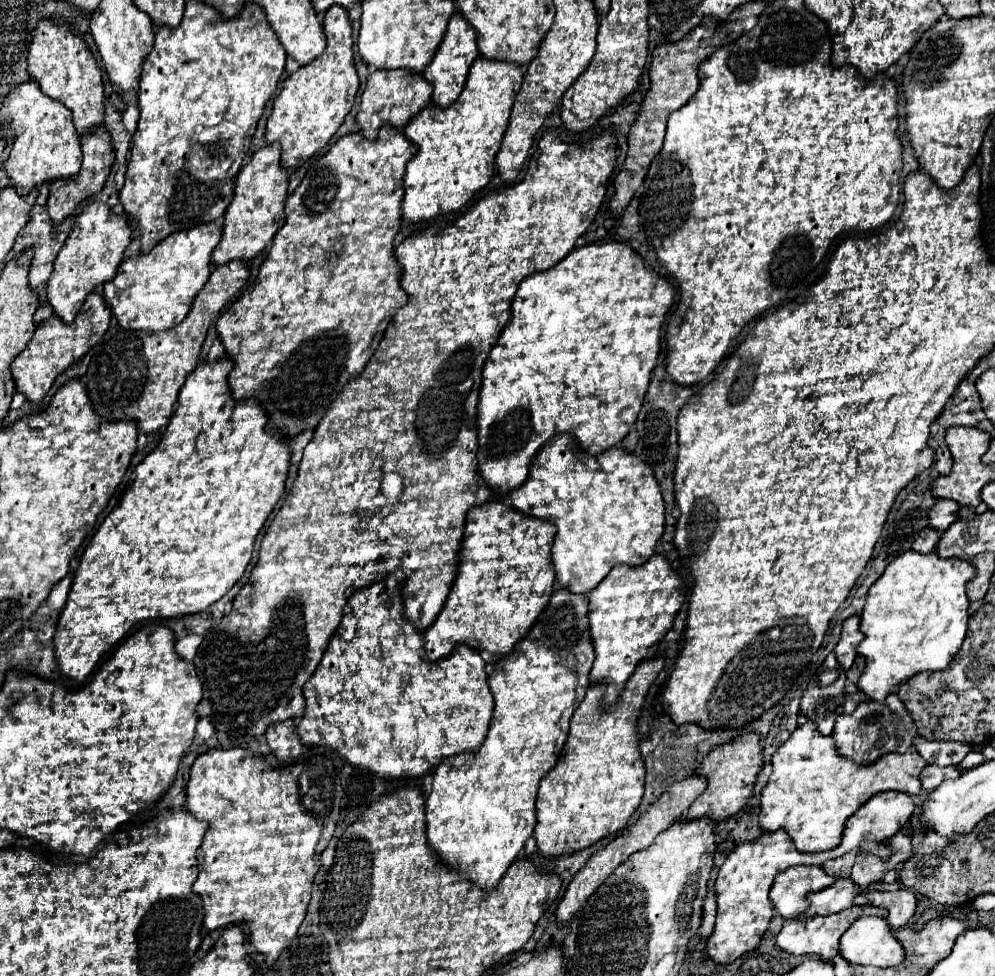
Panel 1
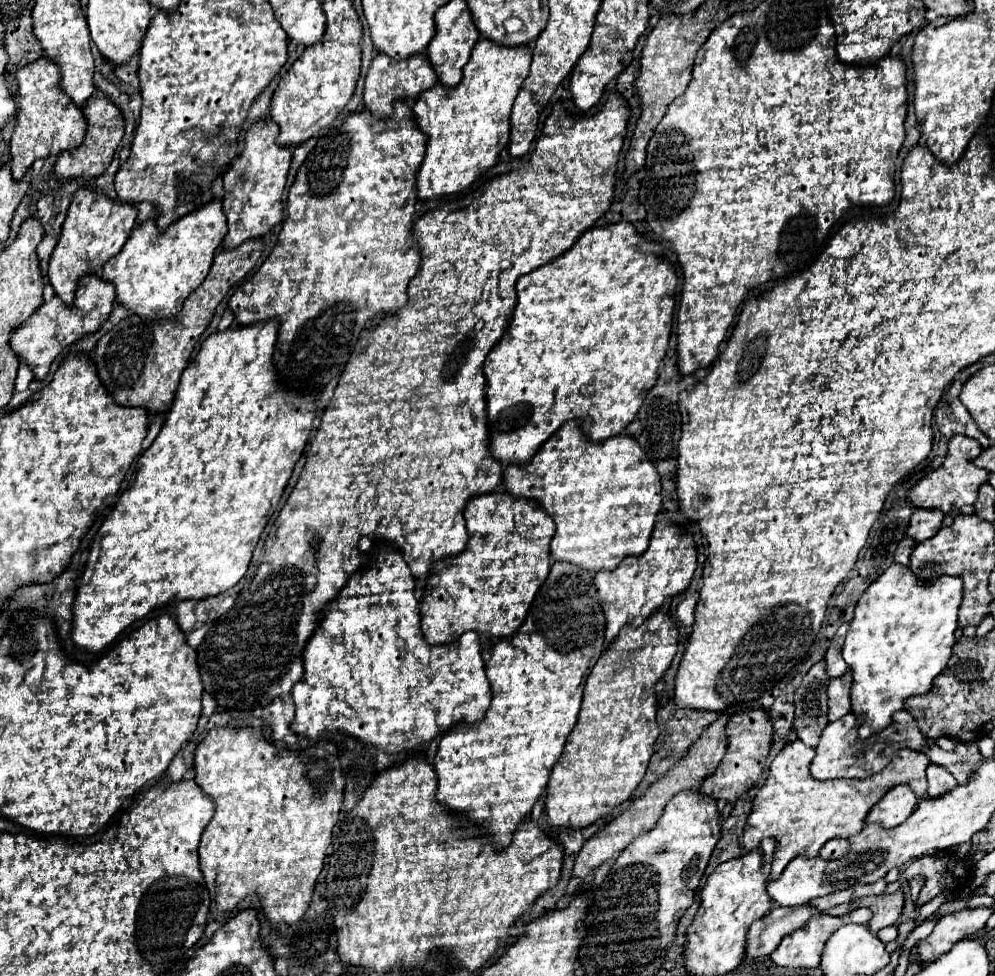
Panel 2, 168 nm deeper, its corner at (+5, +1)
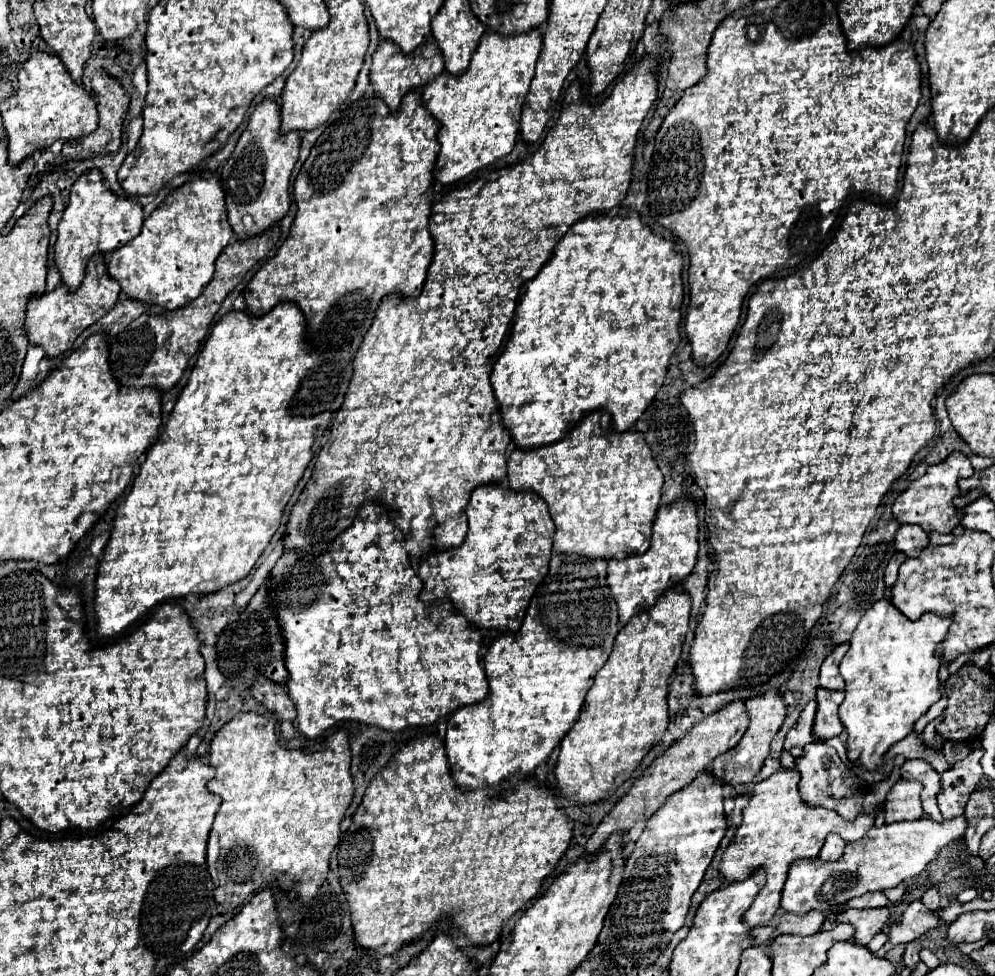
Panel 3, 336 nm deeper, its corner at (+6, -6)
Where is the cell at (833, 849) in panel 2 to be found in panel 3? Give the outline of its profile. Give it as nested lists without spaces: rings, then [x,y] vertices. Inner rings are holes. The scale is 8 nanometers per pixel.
[[[834,834],[828,836],[826,844],[824,844],[822,852],[820,852],[820,860],[824,860],[824,862],[838,860],[842,856],[842,852],[844,852],[844,846],[846,846],[846,842],[840,836],[834,836]]]

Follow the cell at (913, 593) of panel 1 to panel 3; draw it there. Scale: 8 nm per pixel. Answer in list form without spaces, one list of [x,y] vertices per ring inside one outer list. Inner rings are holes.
[[[890,598],[876,600],[862,616],[850,638],[850,650],[840,662],[840,674],[846,680],[846,698],[840,704],[840,720],[848,732],[848,758],[852,762],[864,764],[868,770],[874,770],[886,750],[912,732],[914,722],[940,700],[940,664],[942,658],[938,654],[938,646],[944,642],[946,632],[950,628],[954,616],[940,616],[936,612],[924,612],[918,620],[906,618]]]

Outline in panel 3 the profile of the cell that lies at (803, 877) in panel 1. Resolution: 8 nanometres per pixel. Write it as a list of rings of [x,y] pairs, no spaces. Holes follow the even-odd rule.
[[[922,816],[914,822],[896,822],[872,828],[862,840],[848,842],[842,858],[836,862],[822,862],[820,858],[804,858],[792,862],[788,880],[782,890],[780,906],[786,912],[806,914],[812,908],[834,908],[866,892],[898,886],[900,882],[918,876],[944,846],[960,840],[966,834],[966,828],[966,816],[956,816],[944,822],[934,822],[932,818]]]

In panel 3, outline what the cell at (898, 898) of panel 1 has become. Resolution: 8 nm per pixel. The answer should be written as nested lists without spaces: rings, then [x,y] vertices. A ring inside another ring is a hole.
[[[864,908],[864,910],[846,910],[842,914],[836,914],[838,922],[850,922],[856,928],[854,942],[866,946],[878,932],[882,932],[882,926],[890,920],[890,910],[884,908]]]

